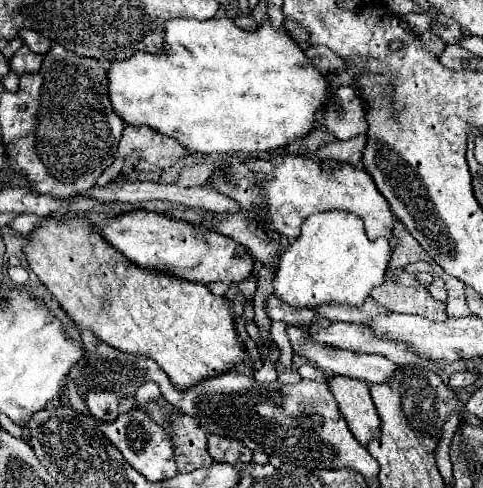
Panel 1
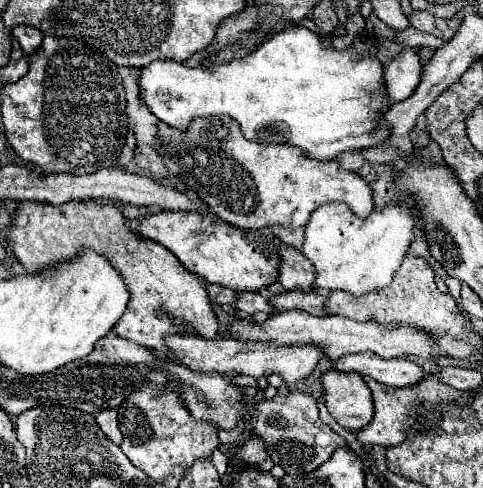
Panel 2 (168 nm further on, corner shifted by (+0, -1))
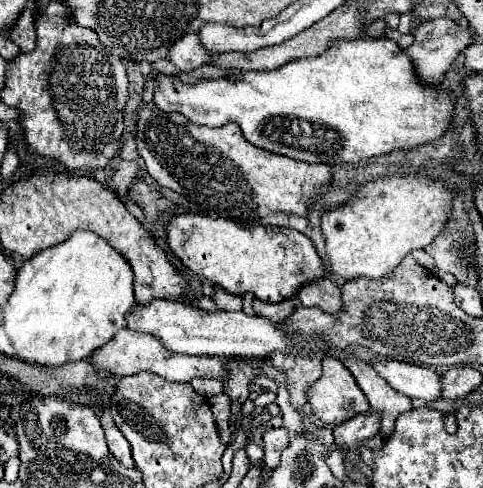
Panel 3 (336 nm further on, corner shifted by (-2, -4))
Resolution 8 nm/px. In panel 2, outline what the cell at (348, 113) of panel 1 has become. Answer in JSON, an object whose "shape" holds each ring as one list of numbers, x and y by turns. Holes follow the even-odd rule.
{"shape":[[403,49,389,65,383,67,385,79,385,95,389,105,405,101,413,95,415,87,421,79,421,63,415,49]]}

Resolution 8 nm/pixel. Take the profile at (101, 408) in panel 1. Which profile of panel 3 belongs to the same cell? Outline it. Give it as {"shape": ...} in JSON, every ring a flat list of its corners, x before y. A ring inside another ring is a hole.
{"shape":[[107,426,105,428,105,438,109,444,109,452,113,454,115,460,119,460,125,468,135,468,135,462,131,458,131,448,125,436,119,432,117,426]]}

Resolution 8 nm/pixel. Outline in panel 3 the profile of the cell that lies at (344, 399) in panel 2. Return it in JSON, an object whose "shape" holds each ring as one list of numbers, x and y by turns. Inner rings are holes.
{"shape":[[325,356,321,364,323,364,321,378,313,386,307,388,307,398,313,408,313,414,319,420,323,420,325,424,341,424,357,414,369,412,369,402,365,398,365,394,361,392,361,388,353,380,353,374,343,366,343,362,333,356]]}

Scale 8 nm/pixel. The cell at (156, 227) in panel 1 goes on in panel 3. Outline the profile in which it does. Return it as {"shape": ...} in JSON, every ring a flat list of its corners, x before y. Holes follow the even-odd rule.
{"shape":[[181,214,175,216,169,226,167,226,167,236,169,236,169,246,177,254,177,258,193,270,195,274,211,280,219,288,231,292,231,294,245,294,253,292,255,298,263,302,283,302,293,298,307,282,319,280,329,276,329,270,323,266,323,260,319,258,313,242,291,228,277,228,277,226,253,226,253,228,243,228,233,220,227,218,209,218,209,216,199,216,199,214]]}

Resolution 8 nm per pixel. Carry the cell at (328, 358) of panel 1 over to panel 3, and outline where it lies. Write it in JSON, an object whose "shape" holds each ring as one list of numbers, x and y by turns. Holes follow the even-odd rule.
{"shape":[[385,360,373,364,373,368,401,394,409,398,421,398,425,402,441,396,441,374,433,368,421,368,397,360]]}

